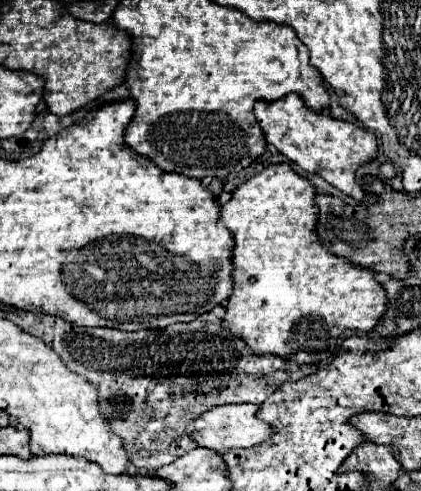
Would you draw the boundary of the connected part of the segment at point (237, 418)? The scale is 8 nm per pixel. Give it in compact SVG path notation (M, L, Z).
M233 403L233 405L219 405L213 407L211 411L203 413L195 421L187 425L187 435L199 445L213 449L217 453L225 453L229 449L239 449L239 447L253 447L263 441L269 441L275 435L275 429L267 423L263 423L257 417L259 407L253 403Z

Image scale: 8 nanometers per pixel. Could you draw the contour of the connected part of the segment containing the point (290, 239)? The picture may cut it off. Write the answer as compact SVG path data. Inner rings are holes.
M273 163L249 181L231 191L231 199L219 205L219 223L233 233L233 289L227 299L223 329L243 337L247 347L257 355L277 355L297 365L329 361L337 349L339 337L351 329L369 331L377 325L385 301L385 289L375 281L369 269L355 267L343 257L331 255L315 235L317 209L313 203L315 189L309 179L297 175L287 163ZM249 277L255 277L251 283Z

